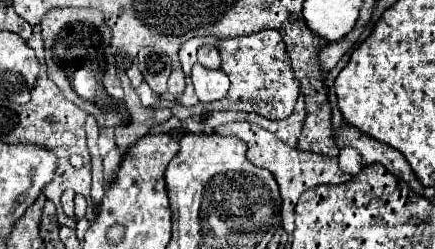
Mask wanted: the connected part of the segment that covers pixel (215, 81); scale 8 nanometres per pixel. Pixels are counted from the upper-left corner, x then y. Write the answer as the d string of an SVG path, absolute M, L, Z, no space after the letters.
M200 63L192 67L192 83L200 101L218 101L230 87L228 75L222 69L206 69Z

